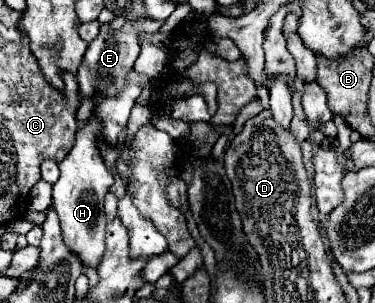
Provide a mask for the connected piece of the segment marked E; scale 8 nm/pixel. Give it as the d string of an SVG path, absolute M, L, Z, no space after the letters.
M115 17L109 25L101 25L101 33L95 41L89 43L89 49L85 53L83 65L79 69L79 85L81 85L81 97L85 99L83 105L77 111L77 123L83 125L89 121L93 113L93 105L99 105L105 97L113 97L119 93L125 85L127 73L133 67L135 59L139 57L139 45L137 45L137 33L139 31L159 31L163 27L161 21L155 19L141 19L141 21L129 21L125 17Z

